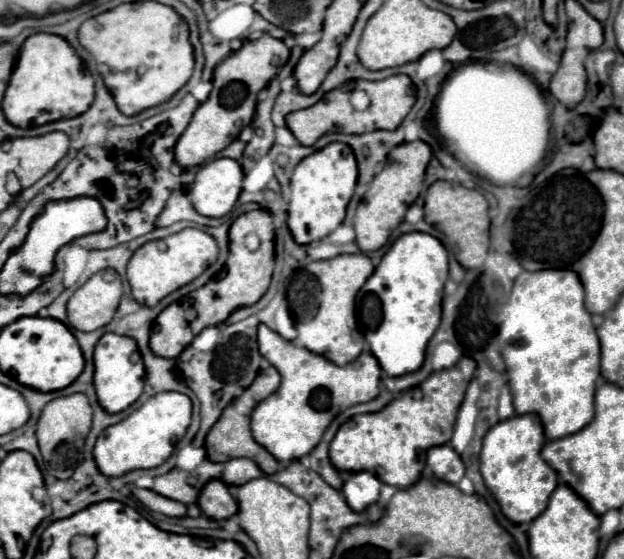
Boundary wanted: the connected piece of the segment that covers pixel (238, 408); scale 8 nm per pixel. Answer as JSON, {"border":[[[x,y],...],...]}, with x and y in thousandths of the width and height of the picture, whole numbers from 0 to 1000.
{"border":[[[429,655],[426,662],[417,662],[417,669],[410,673],[410,683],[404,683],[404,691],[397,691],[397,698],[388,701],[385,712],[372,716],[353,751],[343,758],[343,766],[337,766],[333,780],[330,780],[330,809],[333,809],[333,819],[343,823],[343,826],[362,826],[365,819],[404,819],[407,826],[413,826],[413,834],[426,844],[426,848],[442,848],[449,841],[449,830],[442,819],[436,819],[436,812],[429,812],[429,805],[423,798],[417,798],[407,784],[404,784],[404,773],[401,773],[401,741],[407,733],[407,726],[413,719],[420,719],[423,712],[429,712],[433,705],[442,701],[442,694],[449,691],[449,669],[439,655]]]}

